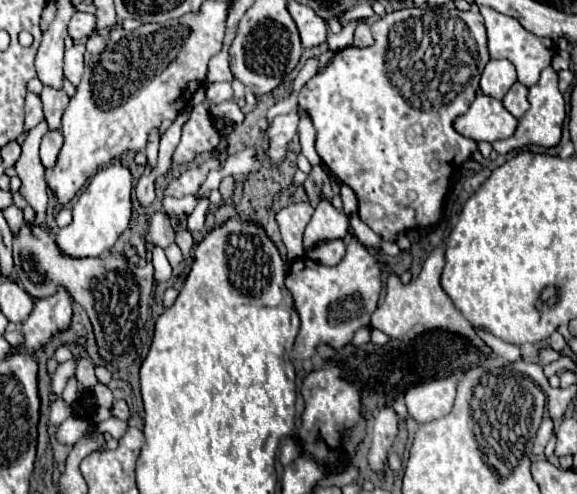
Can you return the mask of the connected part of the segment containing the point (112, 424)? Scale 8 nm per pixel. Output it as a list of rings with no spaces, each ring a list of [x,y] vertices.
[[[109,418],[109,420],[101,422],[101,424],[97,426],[97,430],[99,430],[99,432],[109,432],[113,438],[119,440],[119,438],[125,436],[125,432],[127,432],[127,422],[117,420],[117,418]]]

